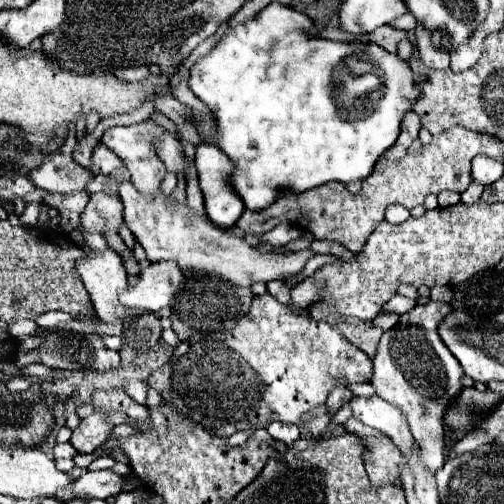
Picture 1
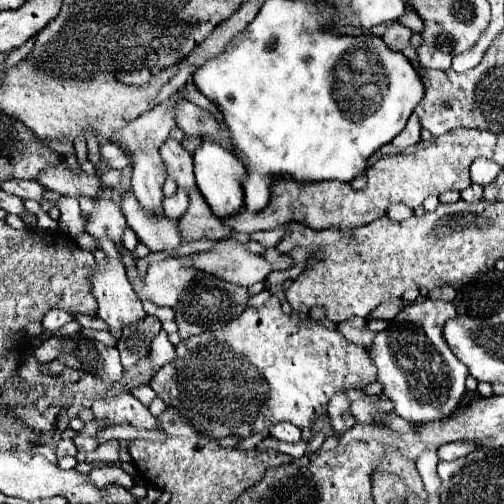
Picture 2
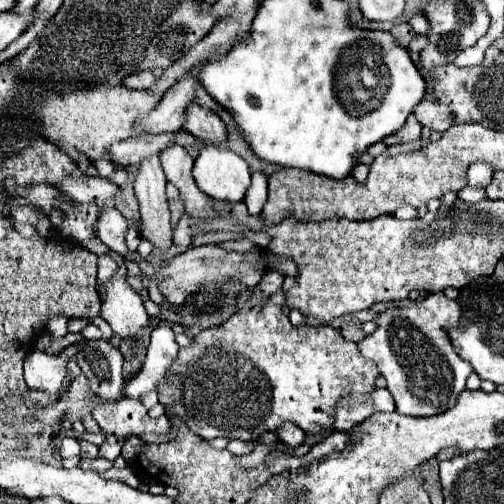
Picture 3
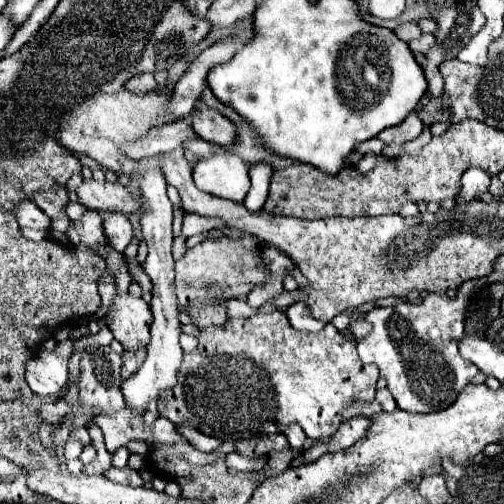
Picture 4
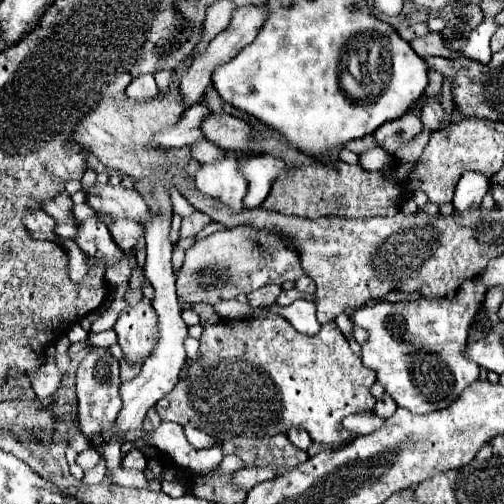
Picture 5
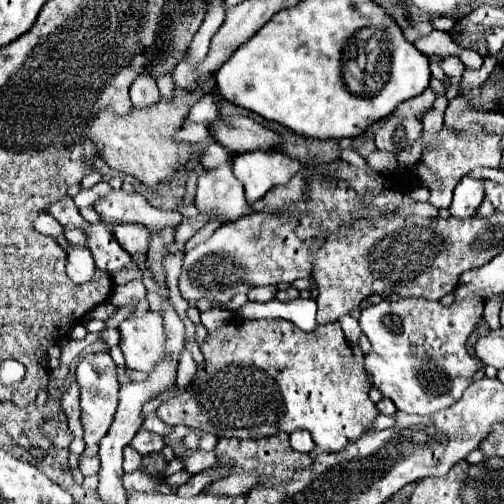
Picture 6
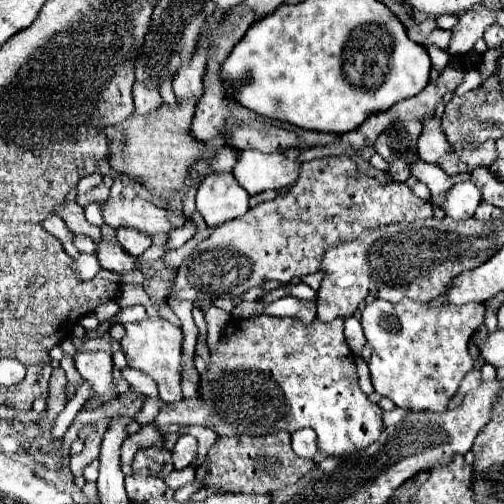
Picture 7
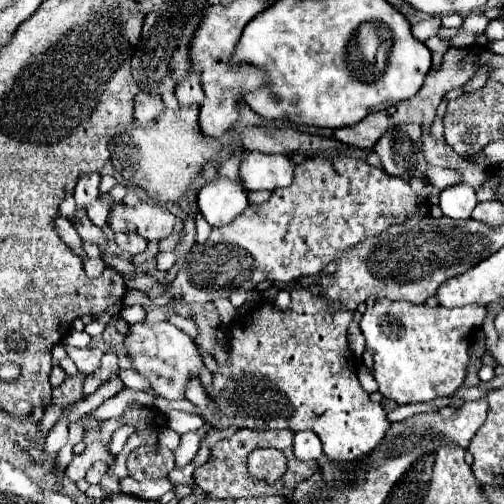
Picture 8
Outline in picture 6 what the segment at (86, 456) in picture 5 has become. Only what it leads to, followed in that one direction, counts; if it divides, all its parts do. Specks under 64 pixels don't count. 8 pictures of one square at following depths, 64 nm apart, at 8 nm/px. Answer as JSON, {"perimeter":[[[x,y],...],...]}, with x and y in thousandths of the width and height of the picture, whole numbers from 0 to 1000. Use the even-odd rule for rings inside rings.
{"perimeter":[[[194,905],[169,907],[159,915],[157,929],[169,946],[190,940],[198,931],[198,913]]]}

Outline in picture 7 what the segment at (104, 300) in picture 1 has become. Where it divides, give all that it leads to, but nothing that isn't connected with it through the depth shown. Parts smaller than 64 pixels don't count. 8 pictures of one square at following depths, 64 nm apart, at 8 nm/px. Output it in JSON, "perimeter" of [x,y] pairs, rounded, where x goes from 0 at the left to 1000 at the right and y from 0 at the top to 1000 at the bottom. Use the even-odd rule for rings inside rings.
{"perimeter":[[[286,631],[278,639],[246,643],[246,671],[238,675],[242,698],[258,730],[298,742],[313,762],[315,792],[341,800],[361,790],[357,734],[361,734],[361,655],[325,631]],[[292,790],[282,812],[268,823],[266,831],[280,843],[302,839],[317,815],[312,794]]]}

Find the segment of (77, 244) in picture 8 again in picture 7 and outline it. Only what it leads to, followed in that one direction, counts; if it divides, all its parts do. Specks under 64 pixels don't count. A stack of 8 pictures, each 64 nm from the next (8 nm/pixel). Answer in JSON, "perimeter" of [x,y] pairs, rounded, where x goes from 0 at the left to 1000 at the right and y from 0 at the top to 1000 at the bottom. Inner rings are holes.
{"perimeter":[[[95,425],[95,429],[87,433],[83,452],[95,456],[103,468],[119,472],[123,484],[127,484],[127,492],[131,492],[131,500],[135,500],[139,508],[151,508],[151,504],[155,504],[155,496],[151,496],[147,484],[143,484],[143,460],[131,452],[131,444],[127,444],[111,425]]]}

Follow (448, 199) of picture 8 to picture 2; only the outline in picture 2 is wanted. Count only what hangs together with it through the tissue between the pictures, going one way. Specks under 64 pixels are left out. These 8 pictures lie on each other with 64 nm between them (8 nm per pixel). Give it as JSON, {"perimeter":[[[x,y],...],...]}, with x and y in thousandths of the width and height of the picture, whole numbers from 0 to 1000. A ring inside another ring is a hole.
{"perimeter":[[[944,313],[933,329],[933,349],[937,349],[937,361],[940,365],[952,365],[952,369],[968,369],[972,361],[984,357],[984,349],[992,345],[992,329],[976,317],[960,317],[960,313]]]}

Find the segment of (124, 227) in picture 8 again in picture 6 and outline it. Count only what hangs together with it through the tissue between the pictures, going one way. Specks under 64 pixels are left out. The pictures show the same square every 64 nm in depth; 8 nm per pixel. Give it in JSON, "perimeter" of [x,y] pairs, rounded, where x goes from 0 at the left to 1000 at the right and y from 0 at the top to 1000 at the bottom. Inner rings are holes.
{"perimeter":[[[218,377],[206,393],[194,393],[187,401],[190,421],[210,437],[214,444],[234,440],[266,440],[282,444],[290,452],[329,452],[349,448],[361,440],[361,425],[353,421],[325,421],[290,401],[290,393],[274,381],[246,381],[246,377]]]}

